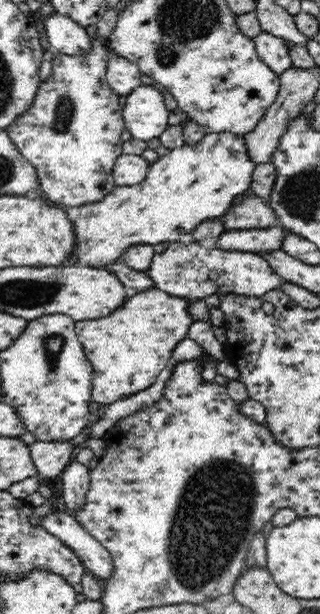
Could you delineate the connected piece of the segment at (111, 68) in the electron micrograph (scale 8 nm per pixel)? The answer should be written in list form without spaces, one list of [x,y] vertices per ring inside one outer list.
[[[117,54],[113,55],[106,66],[106,81],[111,90],[119,96],[127,96],[141,86],[142,72],[134,63]]]

